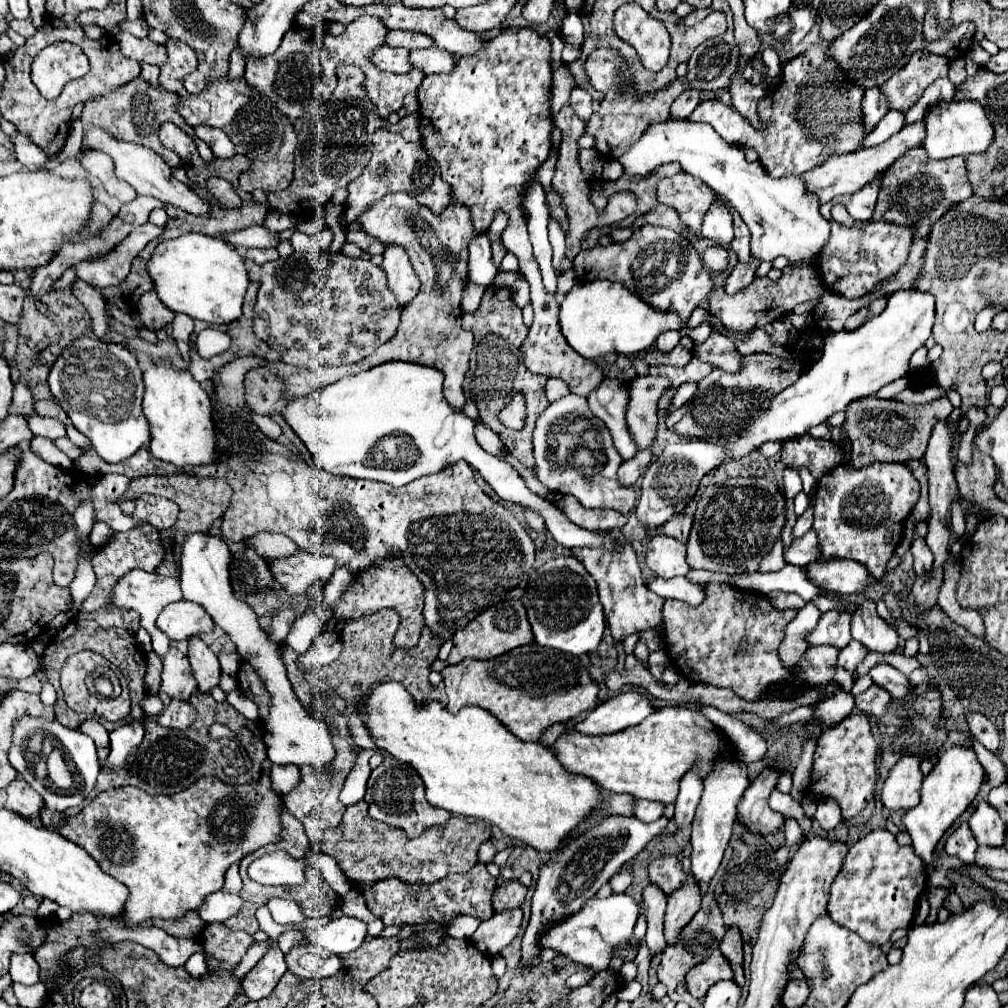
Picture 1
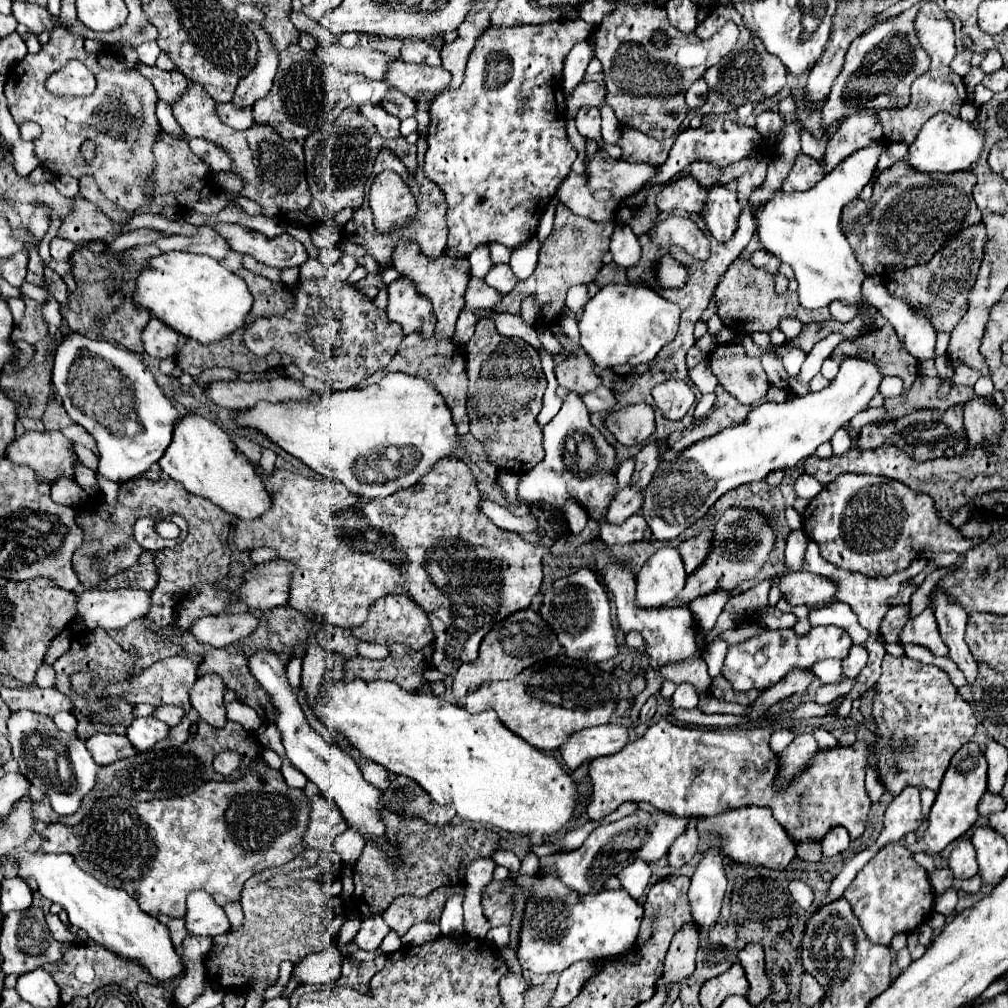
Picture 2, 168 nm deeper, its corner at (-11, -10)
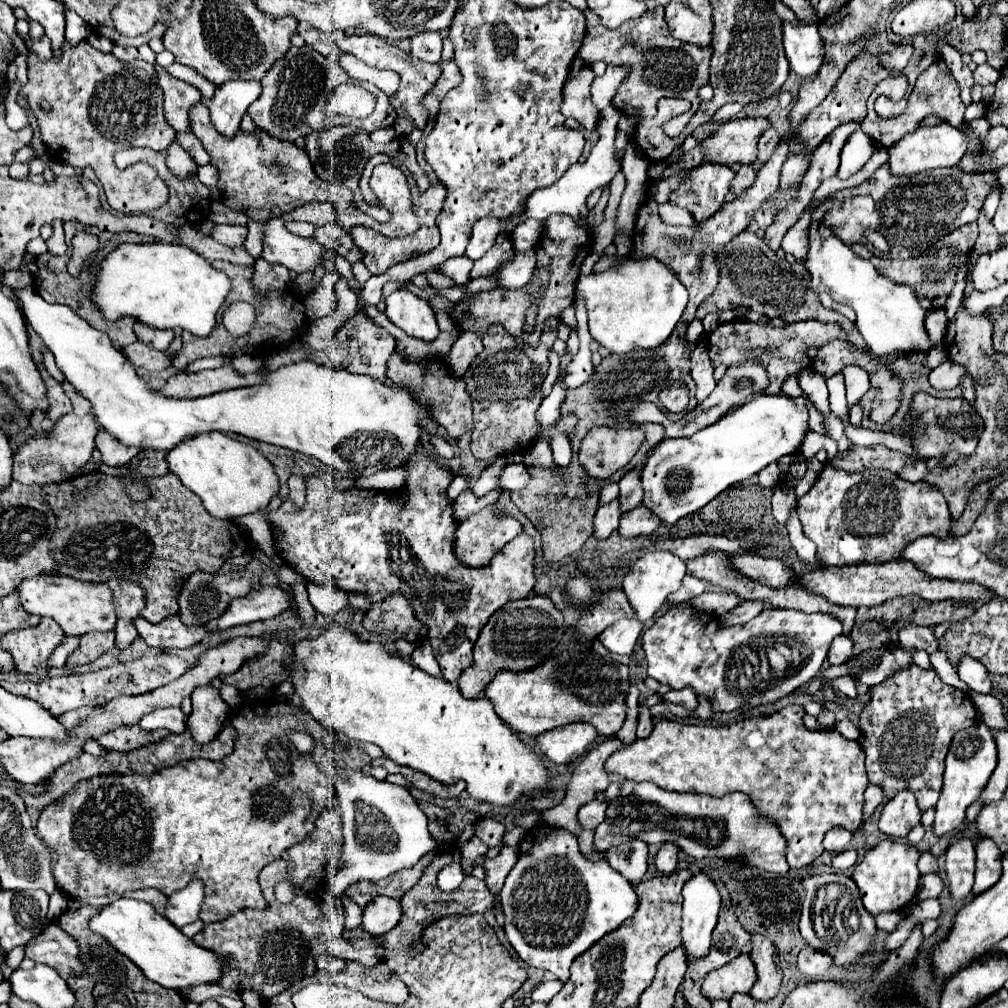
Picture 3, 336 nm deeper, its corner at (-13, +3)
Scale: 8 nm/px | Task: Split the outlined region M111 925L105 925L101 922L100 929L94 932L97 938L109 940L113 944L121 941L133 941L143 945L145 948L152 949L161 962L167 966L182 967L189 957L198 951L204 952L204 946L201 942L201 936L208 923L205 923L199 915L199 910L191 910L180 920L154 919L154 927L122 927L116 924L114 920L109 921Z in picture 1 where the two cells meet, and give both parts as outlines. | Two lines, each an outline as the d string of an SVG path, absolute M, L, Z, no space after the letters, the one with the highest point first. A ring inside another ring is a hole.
M191 910L180 920L154 919L153 926L162 929L172 938L201 940L201 936L208 923L199 915L199 910Z
M114 920L111 925L101 922L100 929L94 932L97 938L109 940L113 944L121 941L133 941L152 949L161 962L167 966L182 967L189 957L198 951L204 952L201 940L172 938L157 927L122 927Z

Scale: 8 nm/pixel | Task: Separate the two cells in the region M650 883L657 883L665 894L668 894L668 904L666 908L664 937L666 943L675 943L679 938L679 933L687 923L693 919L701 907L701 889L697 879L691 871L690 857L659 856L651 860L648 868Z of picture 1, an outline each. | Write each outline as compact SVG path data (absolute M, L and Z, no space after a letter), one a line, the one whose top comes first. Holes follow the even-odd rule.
M659 856L651 860L648 872L650 883L657 883L665 891L665 894L679 888L685 879L678 856Z
M680 857L680 863L685 874L683 884L668 894L666 908L664 937L666 943L675 943L679 933L693 919L701 907L701 889L691 871L690 857Z

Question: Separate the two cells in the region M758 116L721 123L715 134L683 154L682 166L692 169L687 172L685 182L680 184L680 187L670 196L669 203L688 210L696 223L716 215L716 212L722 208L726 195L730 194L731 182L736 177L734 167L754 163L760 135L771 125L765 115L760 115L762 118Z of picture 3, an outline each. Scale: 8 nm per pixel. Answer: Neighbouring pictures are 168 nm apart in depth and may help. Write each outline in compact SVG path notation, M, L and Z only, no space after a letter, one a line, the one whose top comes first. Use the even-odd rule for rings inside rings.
M760 115L762 118L758 118L758 116L733 119L721 123L715 134L699 142L695 148L683 154L682 166L684 168L696 168L706 162L722 164L723 166L729 167L751 165L756 160L760 135L771 125L770 120L765 115Z
M706 162L687 172L685 182L670 196L669 203L690 212L696 223L719 212L730 194L736 168Z

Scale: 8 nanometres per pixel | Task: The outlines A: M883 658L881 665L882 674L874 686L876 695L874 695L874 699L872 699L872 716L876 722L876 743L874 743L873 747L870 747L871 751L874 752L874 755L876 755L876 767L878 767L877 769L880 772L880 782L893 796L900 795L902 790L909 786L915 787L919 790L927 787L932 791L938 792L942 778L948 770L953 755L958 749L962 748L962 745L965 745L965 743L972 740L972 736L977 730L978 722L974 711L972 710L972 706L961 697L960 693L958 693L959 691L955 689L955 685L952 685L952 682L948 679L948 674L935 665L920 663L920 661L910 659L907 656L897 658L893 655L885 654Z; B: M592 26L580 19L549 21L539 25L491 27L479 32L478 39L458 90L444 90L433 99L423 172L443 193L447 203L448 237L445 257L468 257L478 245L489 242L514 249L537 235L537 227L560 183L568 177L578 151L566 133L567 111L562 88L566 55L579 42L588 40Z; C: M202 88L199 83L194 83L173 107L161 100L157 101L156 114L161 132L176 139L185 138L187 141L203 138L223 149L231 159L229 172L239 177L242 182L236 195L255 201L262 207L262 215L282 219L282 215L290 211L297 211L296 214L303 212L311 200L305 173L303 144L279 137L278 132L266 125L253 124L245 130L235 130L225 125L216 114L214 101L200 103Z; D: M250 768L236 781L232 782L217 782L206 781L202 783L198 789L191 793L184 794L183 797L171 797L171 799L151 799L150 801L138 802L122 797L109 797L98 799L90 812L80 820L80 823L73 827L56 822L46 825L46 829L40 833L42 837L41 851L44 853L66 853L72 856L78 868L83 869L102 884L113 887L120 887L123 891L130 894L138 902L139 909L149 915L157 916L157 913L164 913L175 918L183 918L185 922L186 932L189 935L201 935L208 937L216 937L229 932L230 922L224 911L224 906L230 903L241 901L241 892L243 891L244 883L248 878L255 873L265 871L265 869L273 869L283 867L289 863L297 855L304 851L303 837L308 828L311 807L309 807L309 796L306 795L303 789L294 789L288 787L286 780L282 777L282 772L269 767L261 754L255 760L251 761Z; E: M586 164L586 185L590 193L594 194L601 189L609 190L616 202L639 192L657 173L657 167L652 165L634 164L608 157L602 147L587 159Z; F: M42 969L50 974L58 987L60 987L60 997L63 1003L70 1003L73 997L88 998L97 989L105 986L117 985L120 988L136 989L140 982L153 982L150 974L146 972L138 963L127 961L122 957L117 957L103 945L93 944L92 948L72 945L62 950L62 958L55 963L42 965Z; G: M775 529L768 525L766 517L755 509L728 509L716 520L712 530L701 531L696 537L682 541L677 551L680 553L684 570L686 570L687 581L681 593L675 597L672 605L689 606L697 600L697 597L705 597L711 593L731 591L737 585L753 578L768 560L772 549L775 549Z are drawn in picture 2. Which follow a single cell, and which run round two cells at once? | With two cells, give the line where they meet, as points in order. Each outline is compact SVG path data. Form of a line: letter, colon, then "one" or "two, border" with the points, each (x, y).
A: one
B: one
C: two, border (172, 107), (173, 117), (179, 124), (185, 137)
D: two, border (223, 908), (205, 890), (196, 889), (185, 898), (183, 917)
E: one
F: one
G: two, border (712, 530), (712, 546), (708, 557), (691, 575), (687, 576)

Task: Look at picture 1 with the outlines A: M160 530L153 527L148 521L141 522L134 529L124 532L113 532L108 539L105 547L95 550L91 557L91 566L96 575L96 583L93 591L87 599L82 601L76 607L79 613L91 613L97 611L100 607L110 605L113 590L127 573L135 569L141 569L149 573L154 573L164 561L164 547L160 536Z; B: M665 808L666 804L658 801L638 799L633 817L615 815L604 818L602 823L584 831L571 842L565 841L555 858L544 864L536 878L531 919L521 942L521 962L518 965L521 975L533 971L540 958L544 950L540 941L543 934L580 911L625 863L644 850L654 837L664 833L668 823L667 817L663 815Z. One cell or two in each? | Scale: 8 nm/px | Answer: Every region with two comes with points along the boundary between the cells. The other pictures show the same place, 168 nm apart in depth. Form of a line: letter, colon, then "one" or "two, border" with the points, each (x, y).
A: one
B: two, border (634, 816), (644, 822), (652, 822), (663, 816)

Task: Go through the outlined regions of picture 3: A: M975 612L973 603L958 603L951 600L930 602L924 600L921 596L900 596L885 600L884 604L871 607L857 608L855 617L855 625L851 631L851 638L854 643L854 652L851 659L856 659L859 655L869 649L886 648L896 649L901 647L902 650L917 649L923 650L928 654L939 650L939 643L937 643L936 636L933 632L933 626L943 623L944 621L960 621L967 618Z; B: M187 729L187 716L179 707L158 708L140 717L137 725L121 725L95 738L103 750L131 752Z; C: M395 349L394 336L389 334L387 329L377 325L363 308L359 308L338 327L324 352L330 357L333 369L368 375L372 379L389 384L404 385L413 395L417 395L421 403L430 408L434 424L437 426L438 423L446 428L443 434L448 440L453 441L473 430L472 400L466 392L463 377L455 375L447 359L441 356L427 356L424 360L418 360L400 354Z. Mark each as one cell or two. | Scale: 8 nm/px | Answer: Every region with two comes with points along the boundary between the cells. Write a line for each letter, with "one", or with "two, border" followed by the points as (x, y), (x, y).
A: two, border (932, 627), (912, 622), (907, 623), (896, 635), (900, 645)
B: two, border (137, 725), (146, 730), (163, 727), (171, 733)
C: two, border (395, 351), (386, 361), (386, 380)

